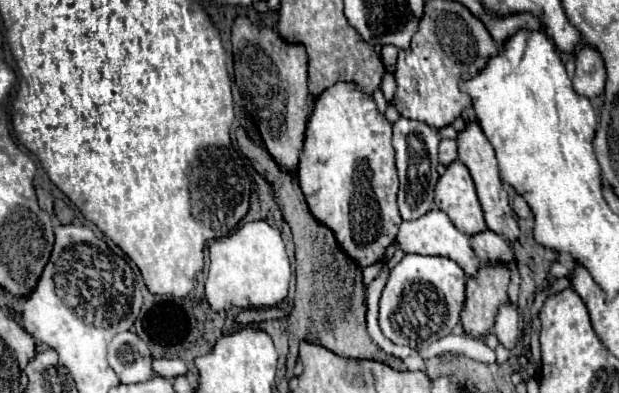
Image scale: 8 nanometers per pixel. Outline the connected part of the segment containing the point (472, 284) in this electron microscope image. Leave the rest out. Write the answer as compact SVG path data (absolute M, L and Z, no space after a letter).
M480 263L476 277L468 277L466 303L462 309L464 331L476 339L494 327L496 311L508 301L512 267L508 263Z

